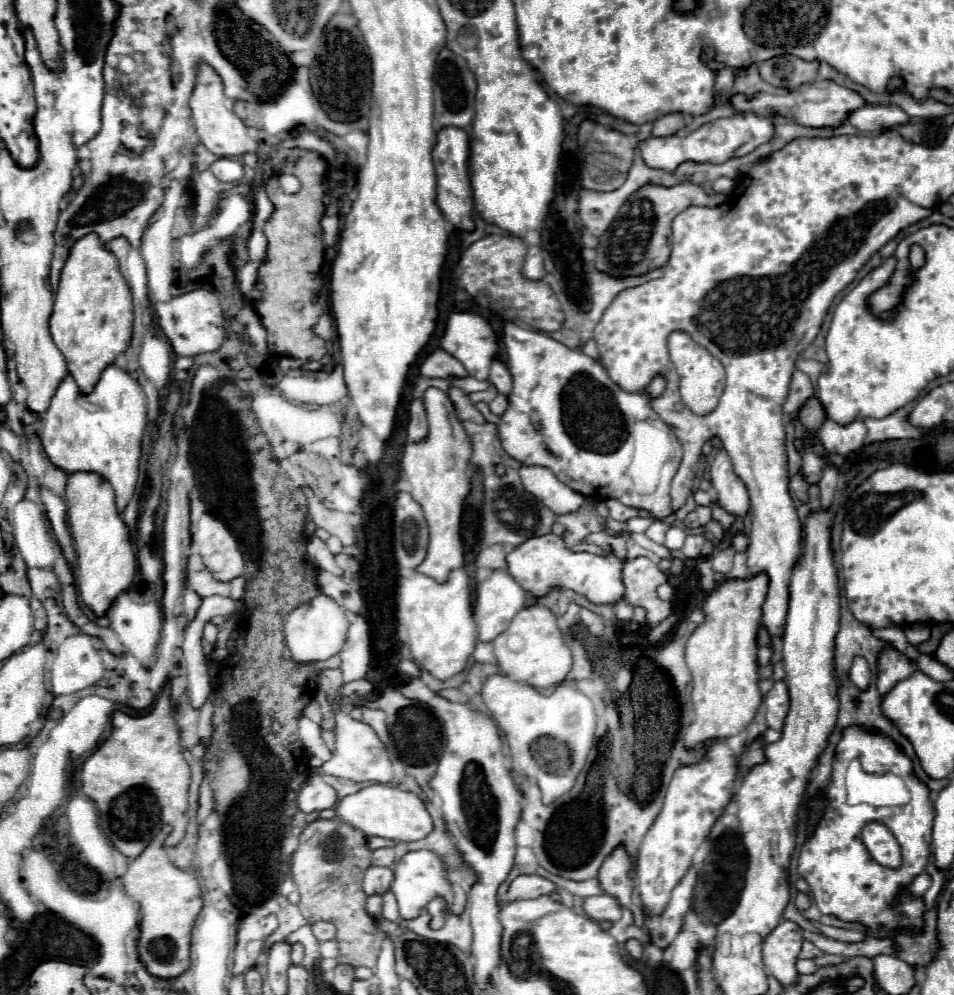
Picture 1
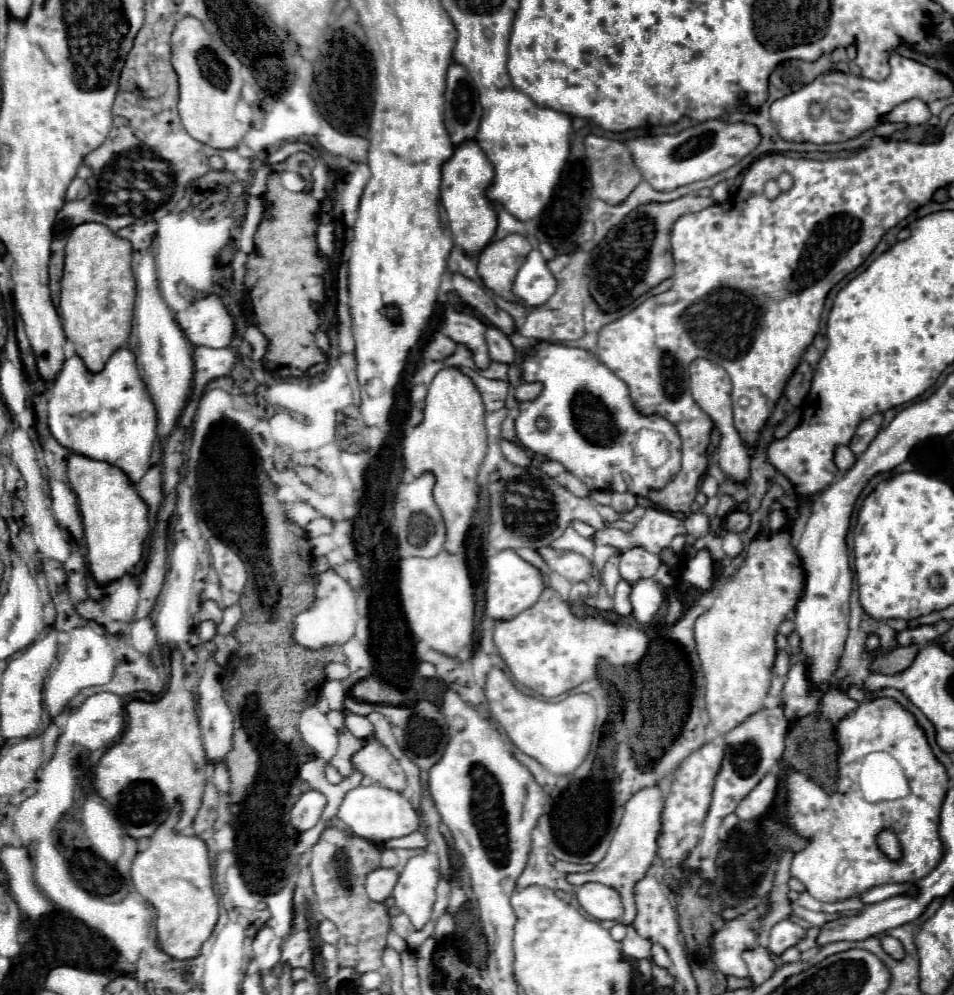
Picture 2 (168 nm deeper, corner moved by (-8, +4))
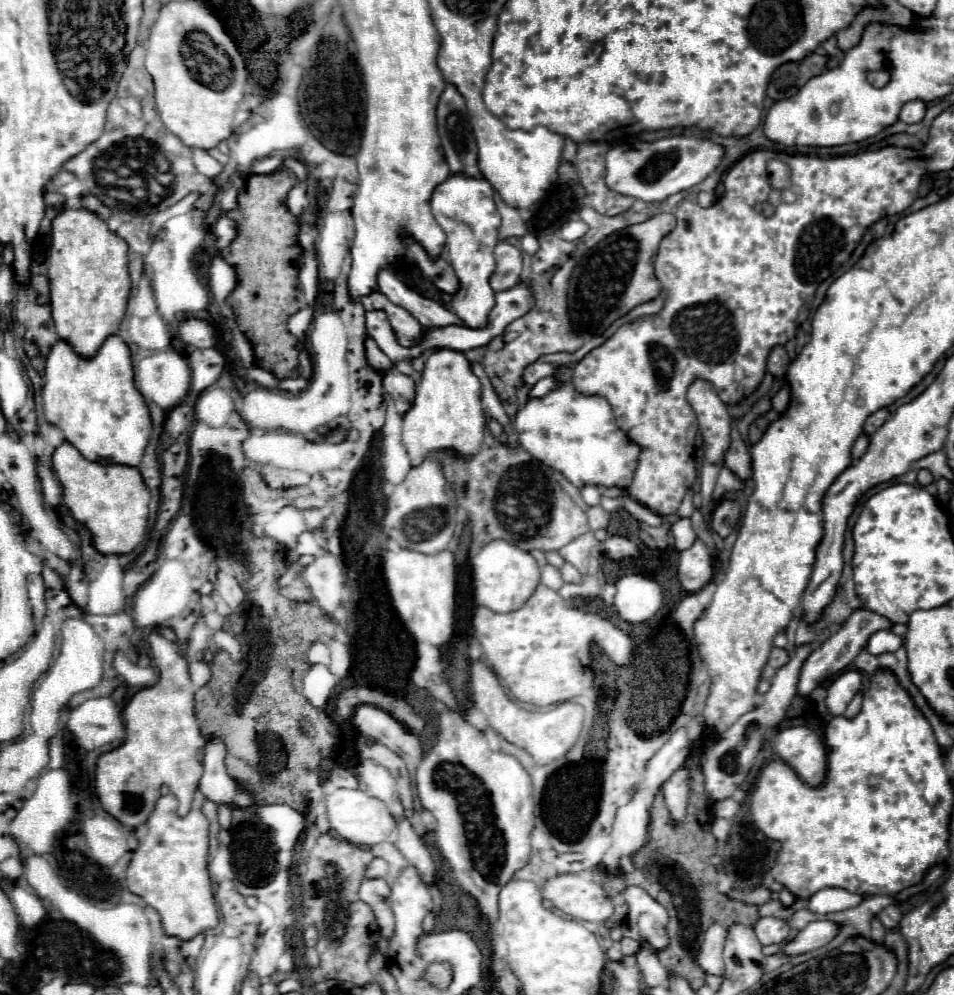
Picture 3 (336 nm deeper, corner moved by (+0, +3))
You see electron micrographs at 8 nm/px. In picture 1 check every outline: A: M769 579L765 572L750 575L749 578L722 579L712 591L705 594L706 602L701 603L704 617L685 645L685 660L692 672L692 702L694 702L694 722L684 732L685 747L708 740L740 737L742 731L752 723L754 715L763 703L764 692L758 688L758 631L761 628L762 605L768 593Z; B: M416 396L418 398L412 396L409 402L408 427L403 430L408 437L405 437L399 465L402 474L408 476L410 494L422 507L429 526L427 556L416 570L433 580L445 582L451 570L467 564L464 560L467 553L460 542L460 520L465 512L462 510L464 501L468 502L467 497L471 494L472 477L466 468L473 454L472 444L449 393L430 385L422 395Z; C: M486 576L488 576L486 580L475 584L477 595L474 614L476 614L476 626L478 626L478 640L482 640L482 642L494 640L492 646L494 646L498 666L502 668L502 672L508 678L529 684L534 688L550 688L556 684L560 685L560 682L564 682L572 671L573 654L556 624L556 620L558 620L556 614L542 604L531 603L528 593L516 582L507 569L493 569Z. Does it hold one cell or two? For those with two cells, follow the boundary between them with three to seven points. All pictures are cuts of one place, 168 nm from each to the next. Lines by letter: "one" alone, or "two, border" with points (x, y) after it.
A: one
B: two, border (421, 395), (427, 420), (427, 432), (423, 438), (417, 441), (405, 442)
C: two, border (529, 602), (510, 621), (493, 639)

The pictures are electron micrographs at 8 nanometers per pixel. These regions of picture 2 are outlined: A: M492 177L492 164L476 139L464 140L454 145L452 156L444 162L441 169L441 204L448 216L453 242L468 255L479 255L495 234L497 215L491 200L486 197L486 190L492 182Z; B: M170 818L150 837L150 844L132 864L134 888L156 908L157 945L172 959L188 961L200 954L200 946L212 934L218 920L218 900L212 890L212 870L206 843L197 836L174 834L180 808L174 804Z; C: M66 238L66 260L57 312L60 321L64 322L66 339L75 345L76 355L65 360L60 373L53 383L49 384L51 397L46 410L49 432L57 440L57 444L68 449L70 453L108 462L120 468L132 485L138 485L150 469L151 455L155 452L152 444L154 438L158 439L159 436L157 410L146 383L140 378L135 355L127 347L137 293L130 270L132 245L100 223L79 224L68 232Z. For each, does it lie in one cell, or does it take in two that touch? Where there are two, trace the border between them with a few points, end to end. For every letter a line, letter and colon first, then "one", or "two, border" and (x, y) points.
A: one
B: one
C: two, border (126, 347), (120, 347), (98, 372), (88, 370), (82, 360), (76, 355)

